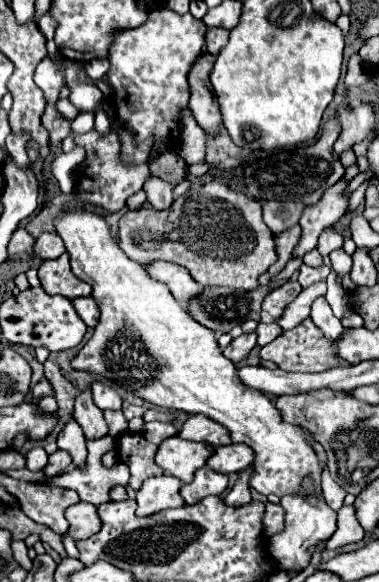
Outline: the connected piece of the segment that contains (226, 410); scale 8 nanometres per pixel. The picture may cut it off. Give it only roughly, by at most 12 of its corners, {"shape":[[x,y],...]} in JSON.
{"shape":[[55,216],[95,334],[73,368],[203,414],[255,450],[263,496],[321,492],[303,428],[241,384],[215,334],[119,248]]}

